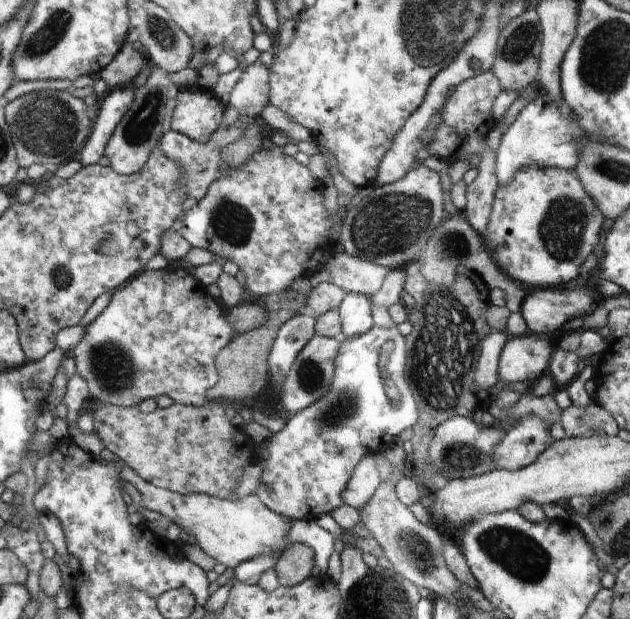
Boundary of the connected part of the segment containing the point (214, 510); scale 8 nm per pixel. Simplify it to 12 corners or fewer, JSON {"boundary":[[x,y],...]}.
{"boundary":[[131,481],[225,567],[285,549],[291,523],[255,494],[227,500]]}

